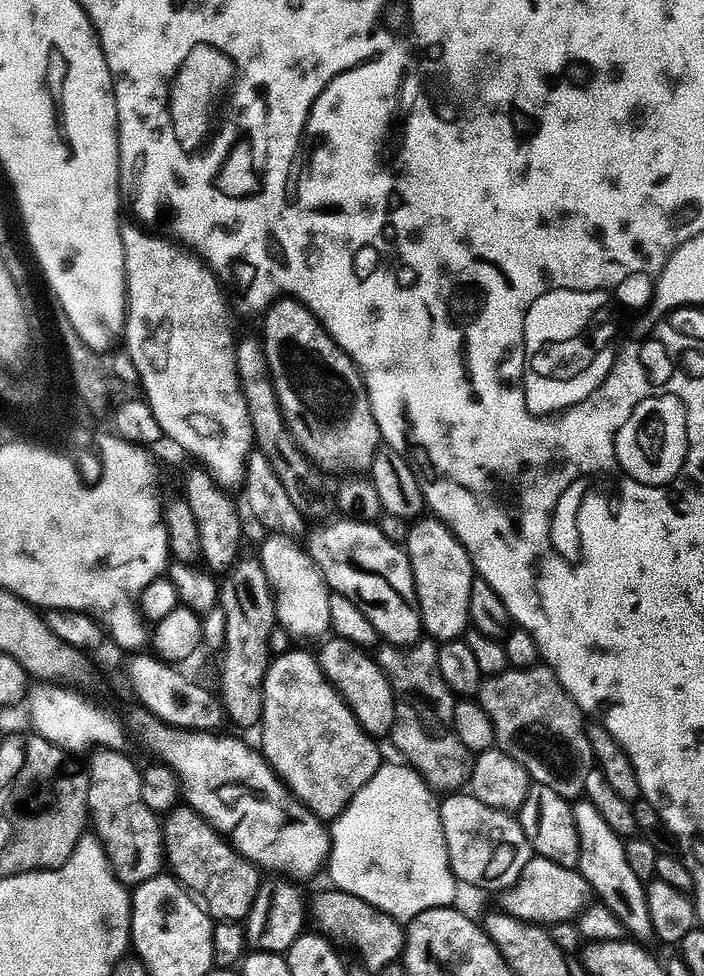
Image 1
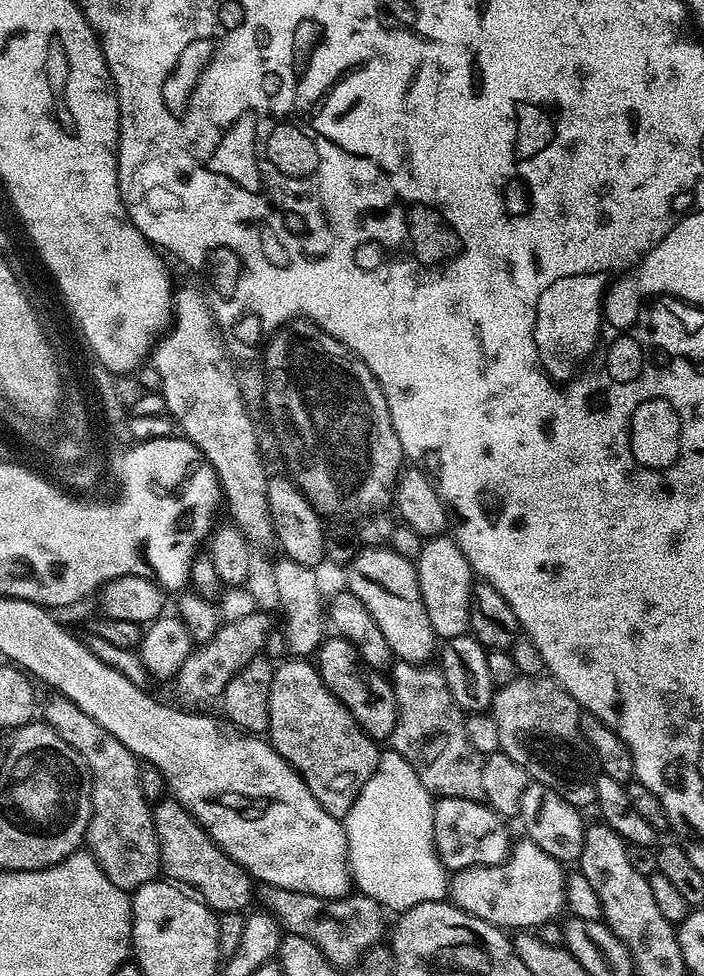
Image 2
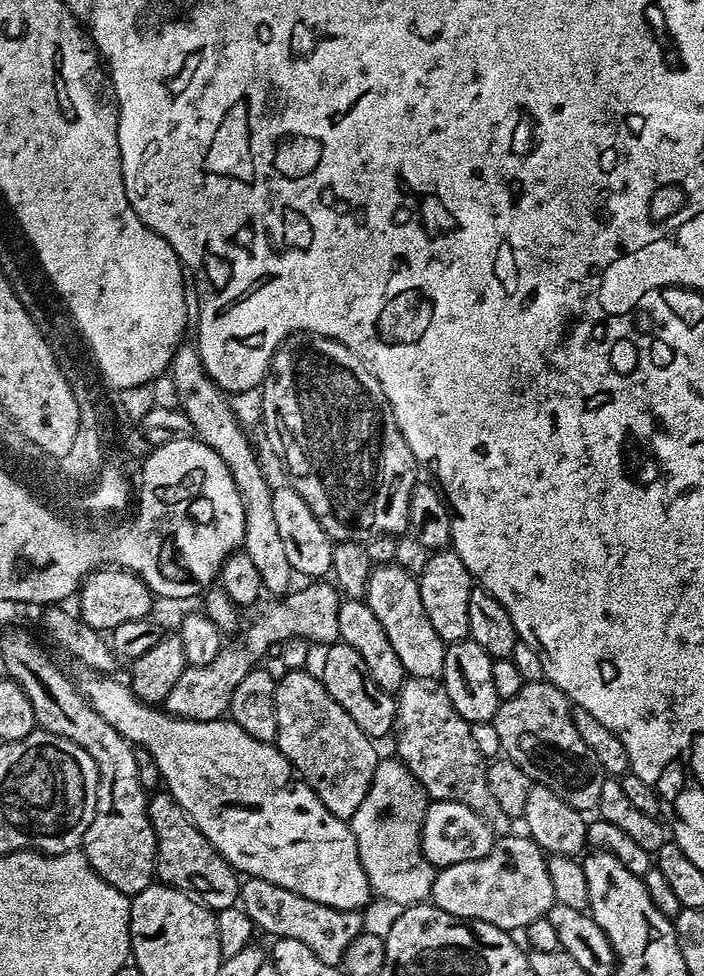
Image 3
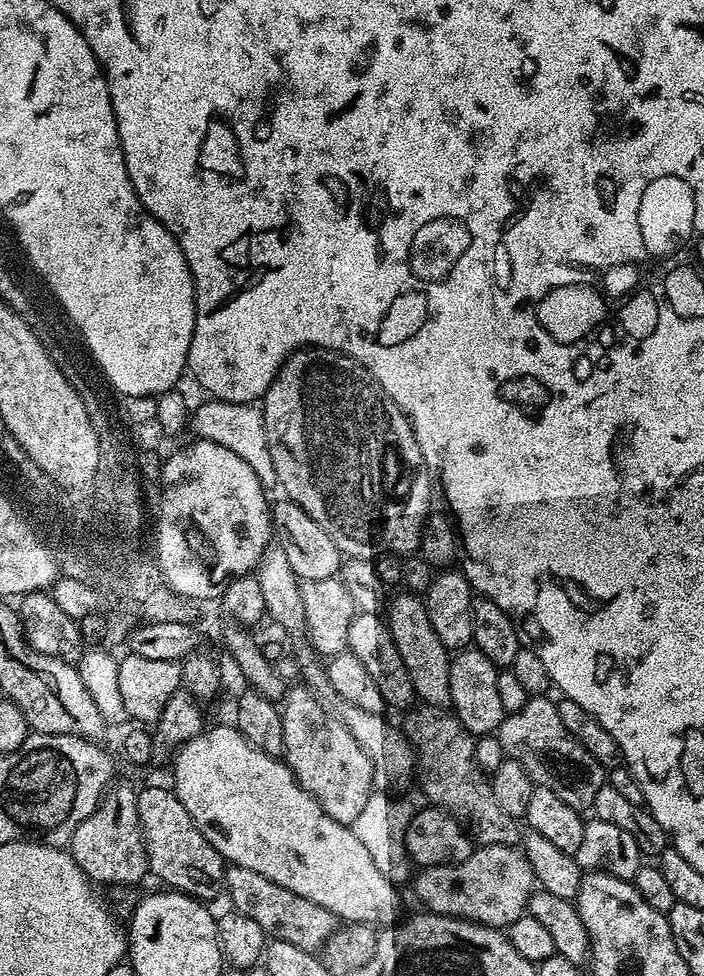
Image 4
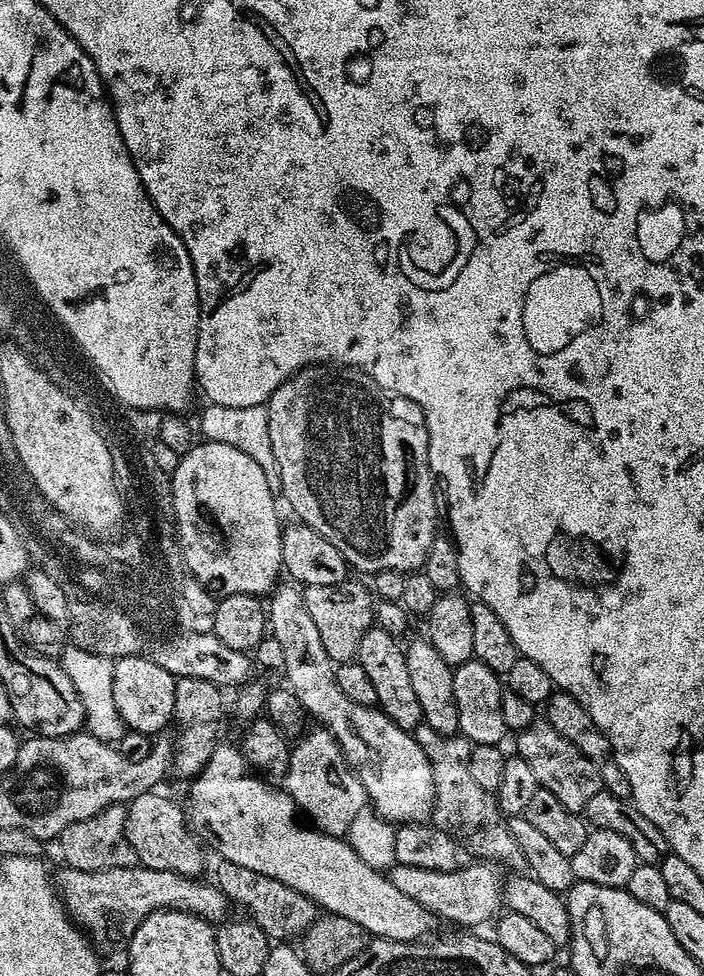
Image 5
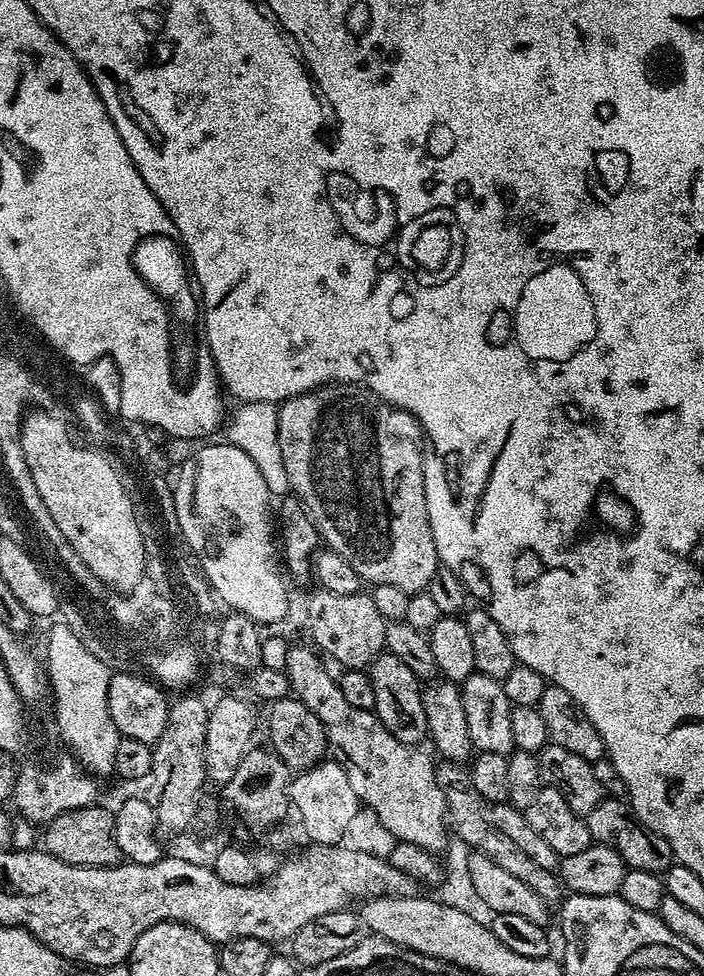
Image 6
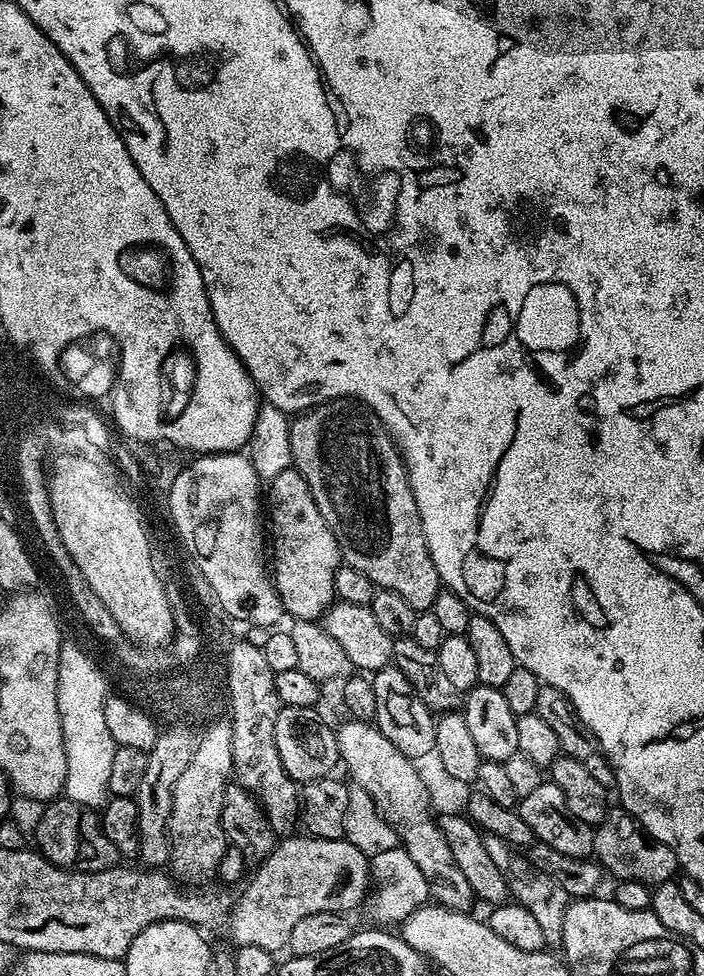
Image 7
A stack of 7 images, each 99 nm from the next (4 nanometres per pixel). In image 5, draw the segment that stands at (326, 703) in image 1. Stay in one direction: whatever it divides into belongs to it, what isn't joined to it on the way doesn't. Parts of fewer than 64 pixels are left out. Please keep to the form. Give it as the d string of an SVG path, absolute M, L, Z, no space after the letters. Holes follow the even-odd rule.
M323 726L313 729L313 732L305 731L299 737L301 740L291 745L288 773L284 775L282 787L297 809L305 817L308 815L312 819L309 820L311 827L328 836L344 838L350 830L350 822L354 822L354 818L358 818L358 814L365 811L369 798L356 776L356 770L349 766L344 757L335 736Z

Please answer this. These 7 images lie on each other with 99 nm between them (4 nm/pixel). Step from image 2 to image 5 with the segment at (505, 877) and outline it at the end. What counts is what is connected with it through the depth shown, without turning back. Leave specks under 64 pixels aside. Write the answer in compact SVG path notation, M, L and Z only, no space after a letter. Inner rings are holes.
M492 862L472 863L476 864L465 863L452 872L426 870L418 866L395 863L387 869L386 875L390 882L394 882L396 889L414 898L418 906L430 910L433 916L441 921L449 920L450 923L456 924L452 926L472 926L468 924L484 924L488 919L491 921L502 908L501 869Z

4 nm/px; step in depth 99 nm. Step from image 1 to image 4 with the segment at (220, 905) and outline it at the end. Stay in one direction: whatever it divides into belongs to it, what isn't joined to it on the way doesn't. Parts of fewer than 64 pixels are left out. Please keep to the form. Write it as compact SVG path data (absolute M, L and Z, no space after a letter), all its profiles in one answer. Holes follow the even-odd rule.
M140 788L136 806L140 837L144 840L148 855L148 870L154 877L161 880L161 885L177 892L185 892L195 896L201 902L212 902L216 895L222 892L226 861L224 857L206 842L202 830L186 814L186 806L182 806L175 791L168 788Z

